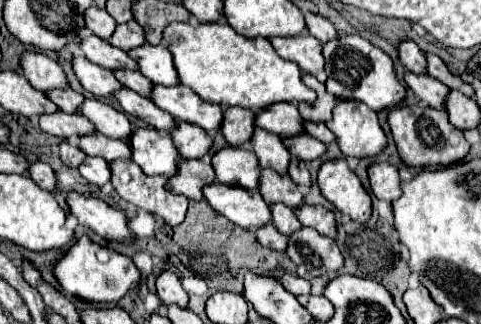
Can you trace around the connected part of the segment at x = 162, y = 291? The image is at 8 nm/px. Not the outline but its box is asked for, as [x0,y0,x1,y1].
[157,272,189,308]

